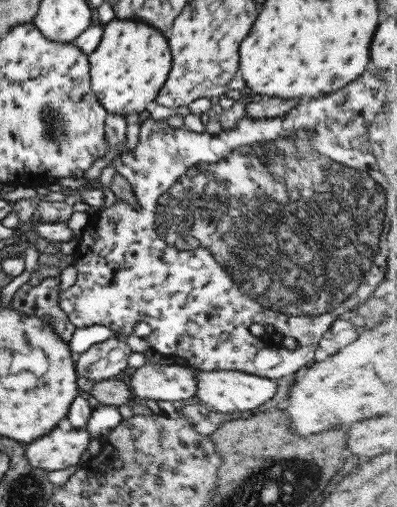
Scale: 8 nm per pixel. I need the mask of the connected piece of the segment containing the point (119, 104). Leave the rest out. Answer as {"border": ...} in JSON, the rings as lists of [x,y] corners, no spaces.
{"border":[[[113,19],[103,25],[98,46],[88,55],[90,88],[97,102],[116,115],[145,115],[167,78],[172,56],[161,32],[148,24]]]}

